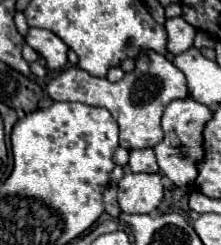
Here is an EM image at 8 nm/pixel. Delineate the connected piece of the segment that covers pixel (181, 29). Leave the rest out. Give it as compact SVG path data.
M174 17L174 19L166 19L166 31L168 31L168 53L172 55L180 55L186 49L192 47L196 29L192 25L188 25L182 17Z

